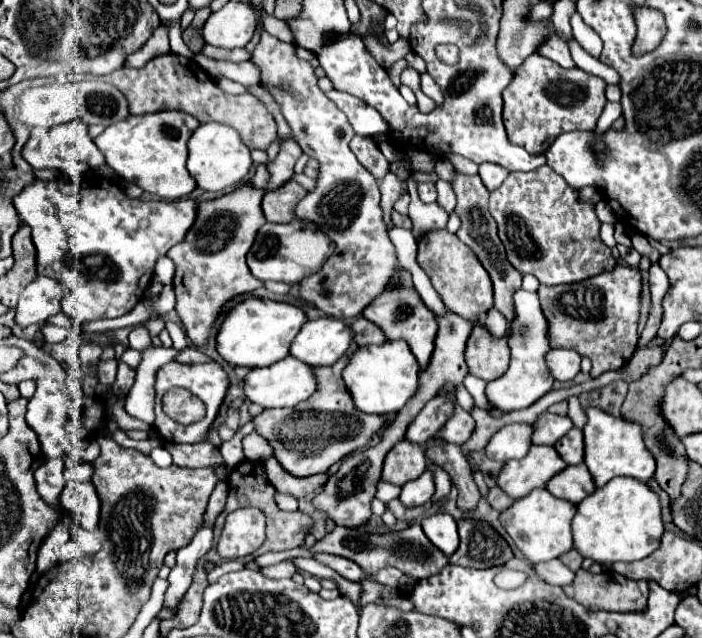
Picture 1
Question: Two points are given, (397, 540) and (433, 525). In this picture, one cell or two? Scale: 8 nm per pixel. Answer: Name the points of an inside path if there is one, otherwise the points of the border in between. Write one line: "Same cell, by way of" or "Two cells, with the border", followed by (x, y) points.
Two cells, with the border (418, 521), (425, 535), (431, 540), (431, 543), (449, 558)

